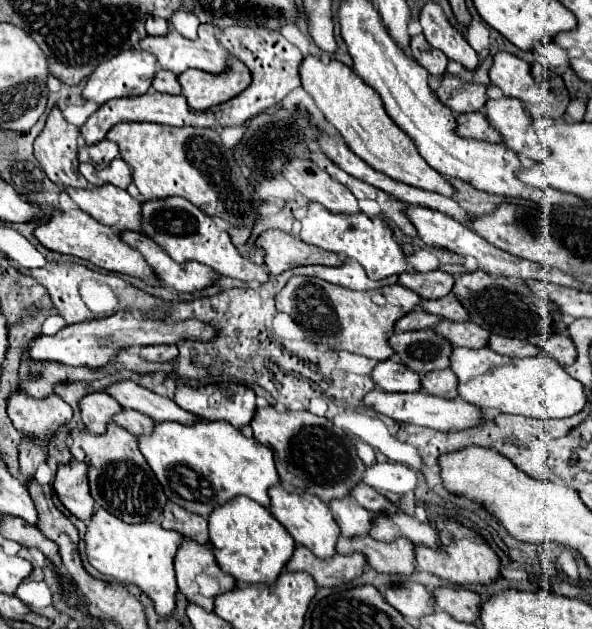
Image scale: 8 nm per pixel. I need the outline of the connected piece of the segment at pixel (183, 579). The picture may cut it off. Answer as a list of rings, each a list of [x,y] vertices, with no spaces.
[[[190,538],[182,540],[182,546],[178,548],[178,552],[174,556],[174,570],[176,570],[178,590],[184,592],[184,596],[190,602],[202,606],[208,612],[214,610],[214,596],[216,594],[224,594],[226,590],[232,590],[236,586],[236,580],[232,576],[228,576],[226,572],[222,572],[220,566],[216,564],[212,550],[206,544],[198,544],[196,540],[190,540]]]

